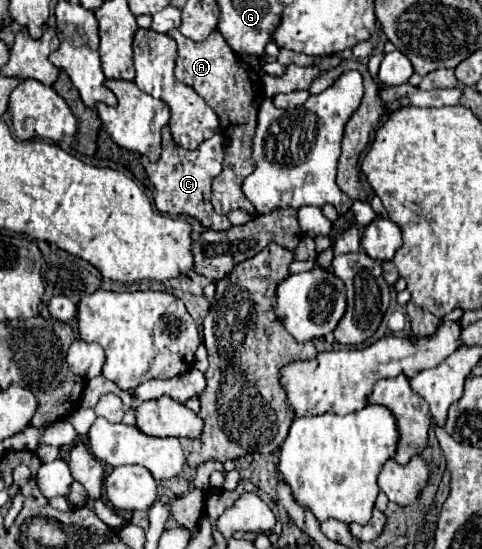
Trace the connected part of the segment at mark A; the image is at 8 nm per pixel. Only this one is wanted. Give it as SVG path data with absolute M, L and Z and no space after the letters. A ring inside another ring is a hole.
M170 30L168 34L178 44L178 60L176 60L176 72L174 72L176 78L182 84L194 88L208 102L208 106L218 114L220 128L228 138L224 170L212 182L212 190L214 190L212 206L222 214L228 214L234 208L244 208L256 214L252 208L252 202L242 194L240 186L254 168L250 158L250 142L256 130L258 106L264 100L262 78L254 68L242 62L240 56L232 52L232 48L228 48L224 36L220 36L218 30L212 32L210 38L206 38L204 42L192 42L186 36L182 36L178 30Z

